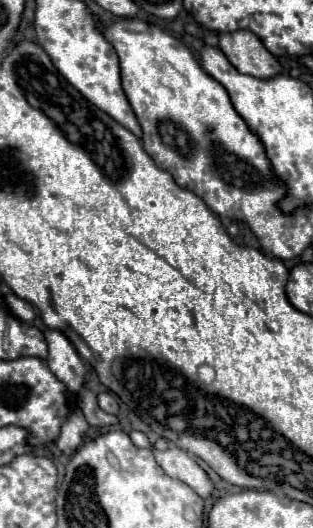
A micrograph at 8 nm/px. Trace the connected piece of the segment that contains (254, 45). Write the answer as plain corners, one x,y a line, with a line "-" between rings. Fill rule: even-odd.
250,30
218,34
218,48
224,52
228,62
242,74
266,80
282,72
278,60
262,46
262,42

